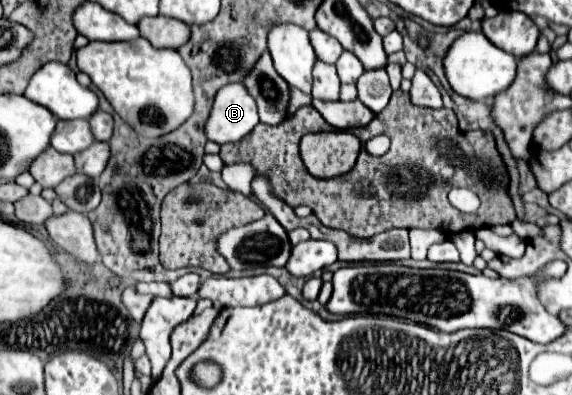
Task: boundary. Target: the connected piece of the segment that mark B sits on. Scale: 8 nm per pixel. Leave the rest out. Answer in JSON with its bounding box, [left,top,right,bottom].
[206,84,258,144]

